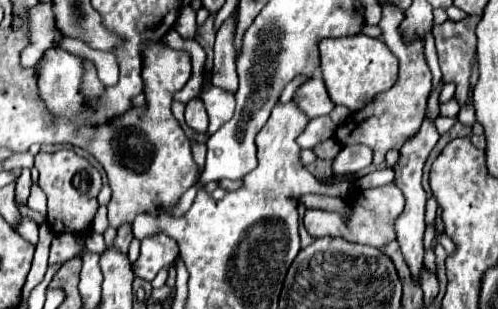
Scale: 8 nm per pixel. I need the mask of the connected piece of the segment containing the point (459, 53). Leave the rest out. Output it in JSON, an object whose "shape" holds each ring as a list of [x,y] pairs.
{"shape":[[[467,16],[465,20],[453,22],[445,20],[443,24],[433,26],[435,46],[439,54],[439,66],[443,72],[443,82],[455,84],[455,100],[459,106],[469,104],[471,72],[475,60],[475,26],[481,18]]]}

